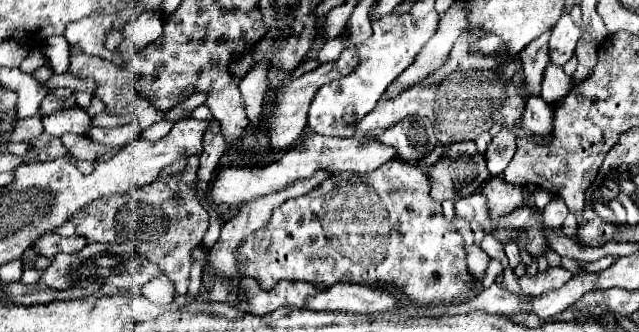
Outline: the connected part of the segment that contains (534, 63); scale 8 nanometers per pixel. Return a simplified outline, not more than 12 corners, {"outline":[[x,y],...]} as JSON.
{"outline":[[550,31],[534,39],[518,57],[526,89],[536,95],[548,57]]}

